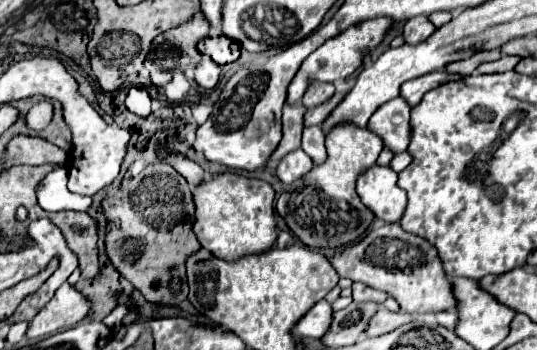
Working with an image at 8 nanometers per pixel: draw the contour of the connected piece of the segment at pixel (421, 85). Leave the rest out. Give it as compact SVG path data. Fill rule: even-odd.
M434 71L430 75L422 75L414 81L406 81L402 85L402 97L410 103L410 107L416 107L430 89L436 89L446 81L458 81L458 79L462 79L462 75L452 75L448 71Z

